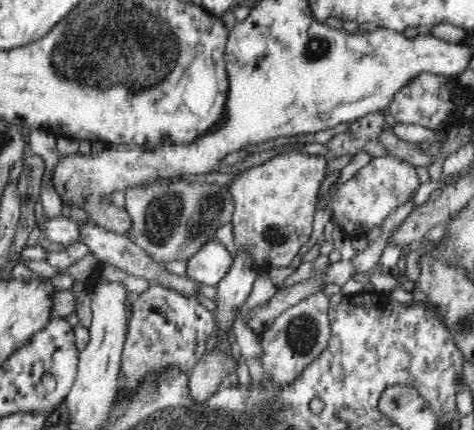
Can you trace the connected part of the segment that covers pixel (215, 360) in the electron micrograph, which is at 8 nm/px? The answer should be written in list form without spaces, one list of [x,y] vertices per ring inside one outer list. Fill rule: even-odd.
[[[212,350],[203,355],[188,373],[190,403],[205,402],[209,395],[214,395],[232,369],[234,359],[229,354],[218,354]]]

